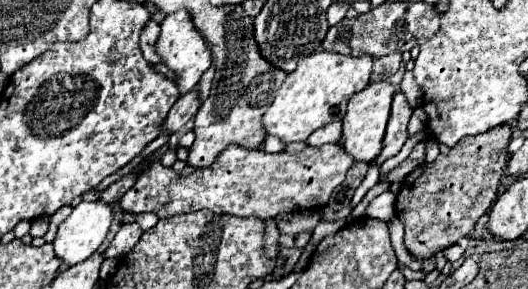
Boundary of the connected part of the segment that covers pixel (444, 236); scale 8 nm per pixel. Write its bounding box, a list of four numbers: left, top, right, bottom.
[396,125,510,257]

